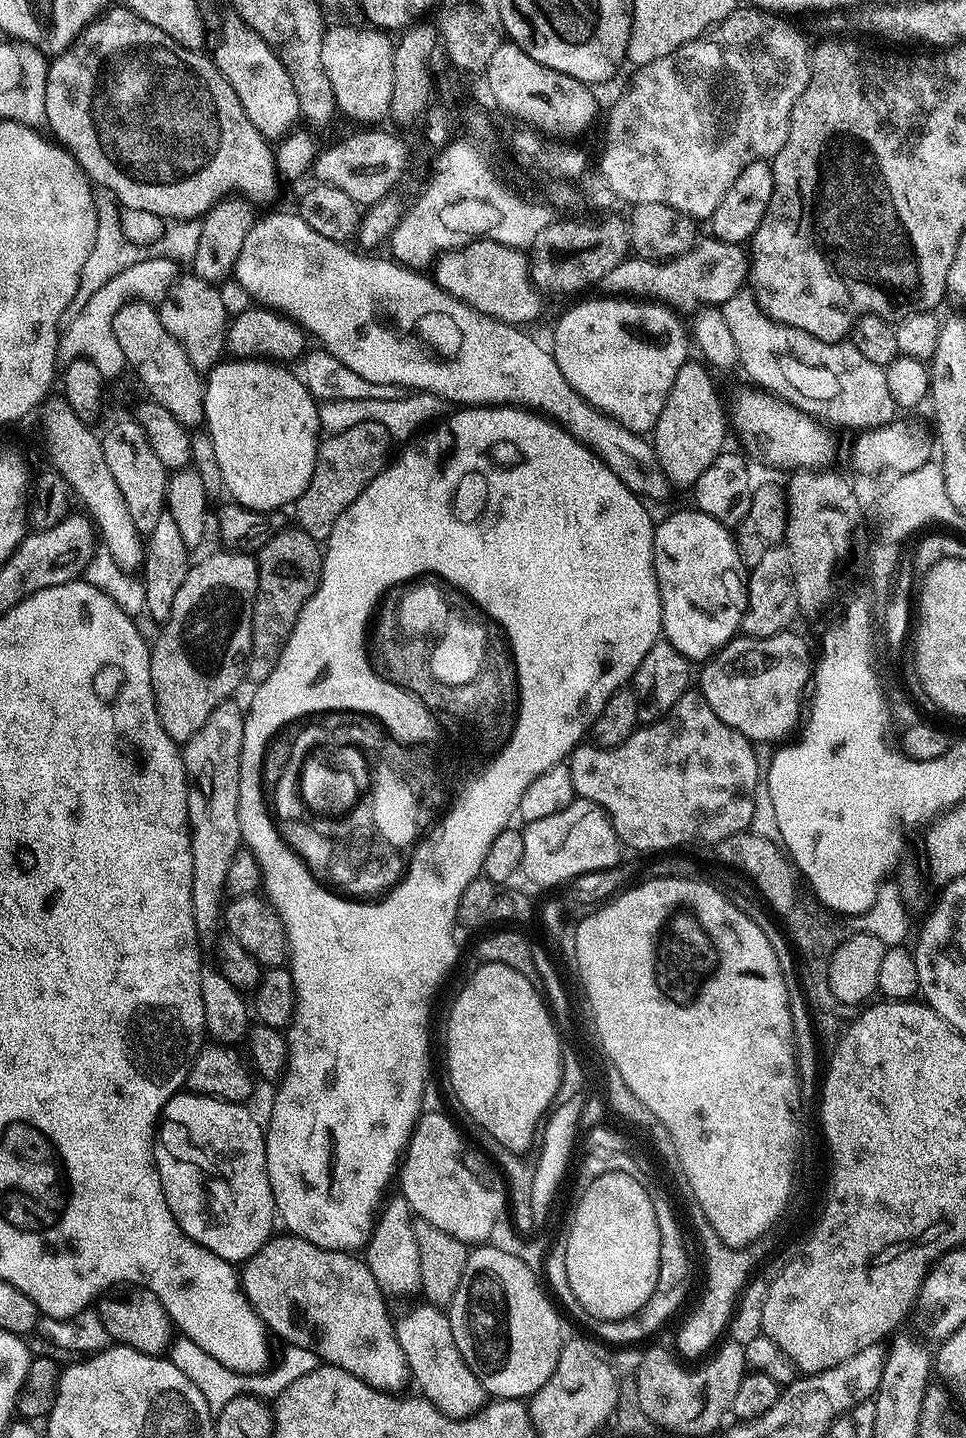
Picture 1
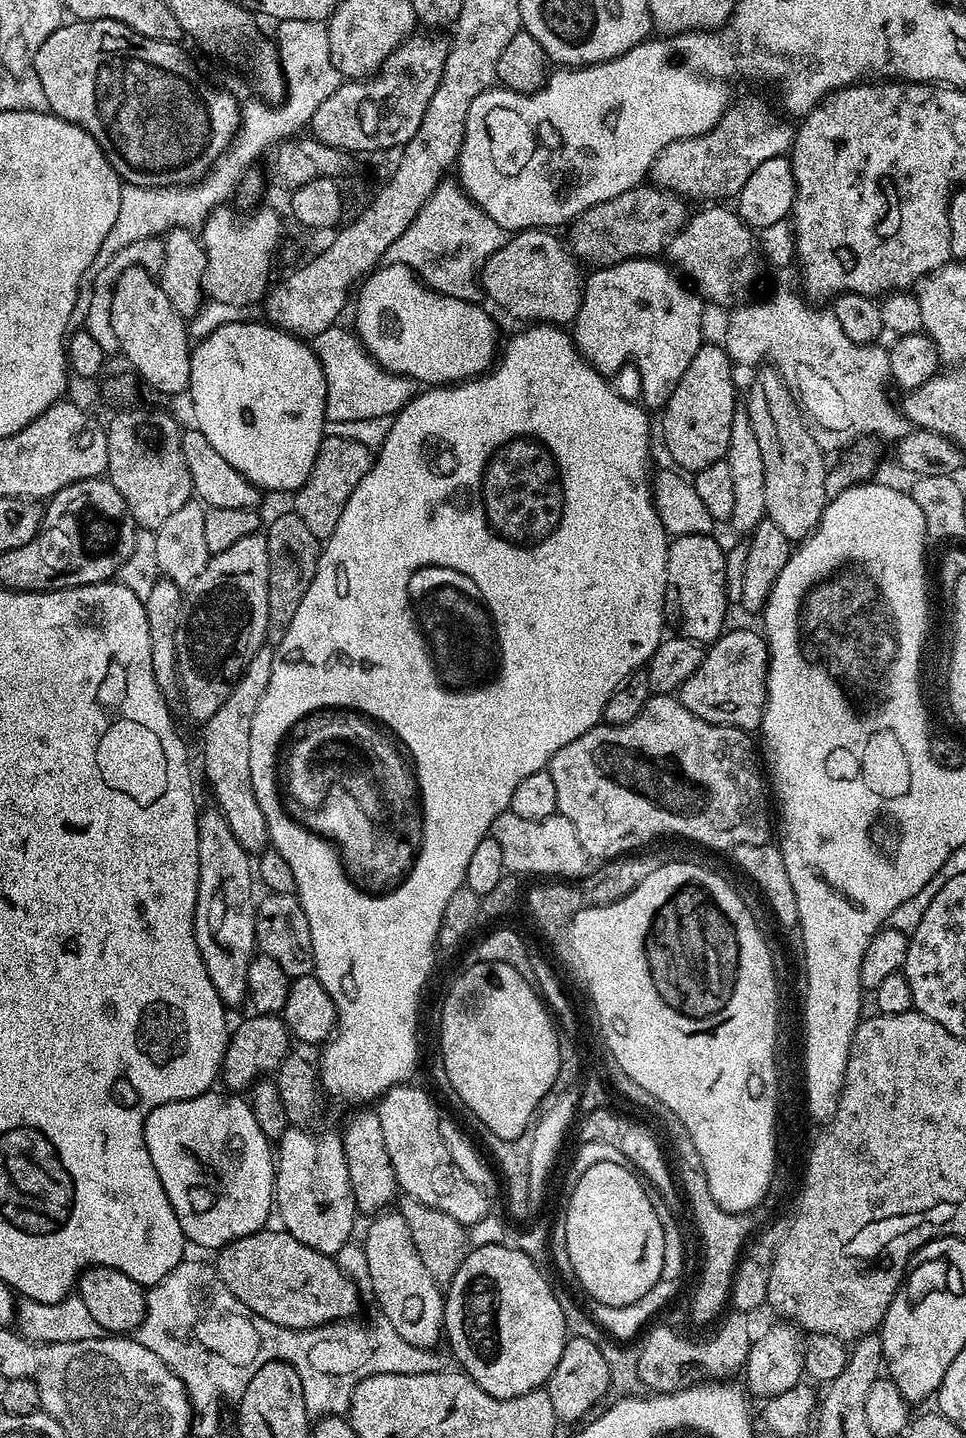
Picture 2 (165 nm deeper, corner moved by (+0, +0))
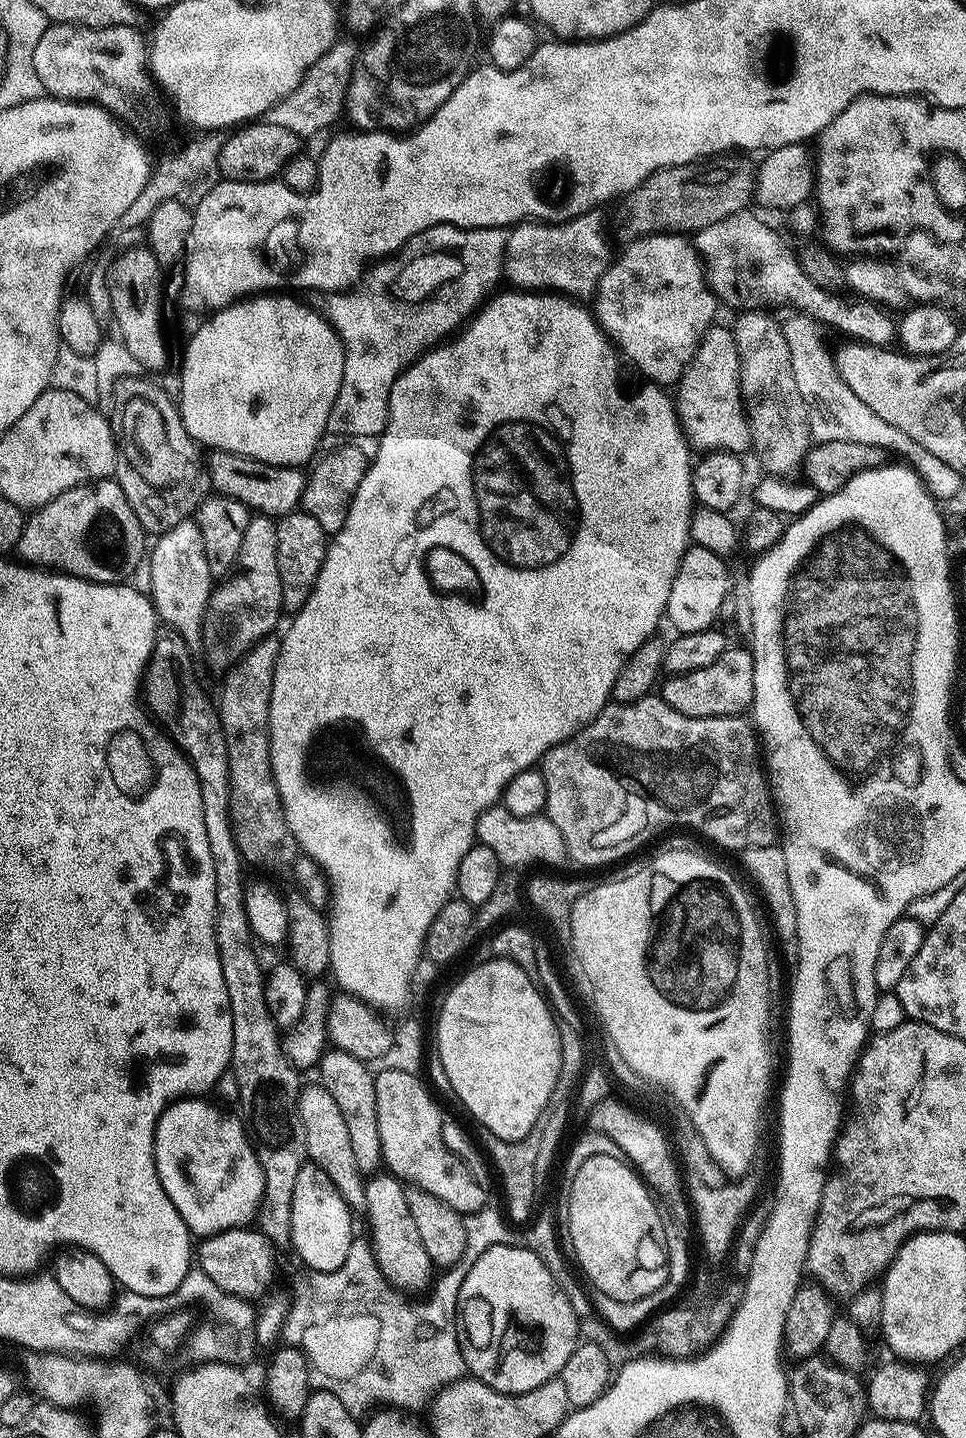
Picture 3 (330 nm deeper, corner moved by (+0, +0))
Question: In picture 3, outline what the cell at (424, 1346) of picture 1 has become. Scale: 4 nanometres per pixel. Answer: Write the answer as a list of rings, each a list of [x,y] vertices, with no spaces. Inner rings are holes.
[[[391,1174],[378,1175],[369,1175],[365,1183],[366,1218],[372,1226],[370,1245],[376,1265],[393,1289],[405,1288],[408,1292],[418,1292],[424,1287],[424,1290],[431,1281],[434,1265],[430,1254],[426,1254],[426,1246],[422,1246],[422,1238],[410,1215],[410,1206],[406,1206],[405,1185]]]

